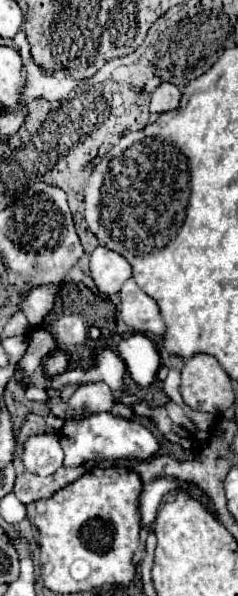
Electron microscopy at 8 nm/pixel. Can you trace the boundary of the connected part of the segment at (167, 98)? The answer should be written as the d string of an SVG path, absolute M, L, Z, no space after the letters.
M164 82L160 84L154 94L152 94L152 102L150 102L150 112L156 112L156 114L164 114L168 110L174 110L178 108L180 104L180 88L170 84L170 82Z

